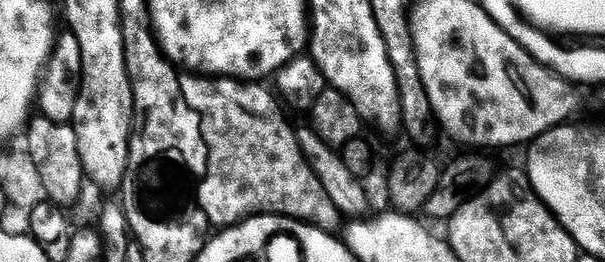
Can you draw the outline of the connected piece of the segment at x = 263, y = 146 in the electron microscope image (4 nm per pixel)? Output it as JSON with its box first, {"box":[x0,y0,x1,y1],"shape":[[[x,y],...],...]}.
{"box":[180,74,343,233],"shape":[[[185,74],[180,77],[182,98],[185,99],[187,107],[191,111],[197,113],[201,119],[201,137],[204,140],[205,148],[208,152],[207,161],[208,168],[205,175],[200,177],[199,183],[201,184],[197,188],[197,196],[195,195],[196,207],[201,208],[203,214],[209,219],[210,225],[214,229],[224,230],[232,225],[240,224],[241,221],[249,219],[250,216],[285,216],[288,220],[303,220],[307,224],[315,224],[317,227],[324,230],[324,232],[336,233],[338,231],[337,225],[342,223],[343,216],[339,212],[333,215],[333,211],[338,209],[332,204],[331,198],[324,192],[324,188],[321,183],[318,182],[312,169],[310,168],[305,156],[298,157],[296,148],[293,148],[292,139],[296,135],[294,129],[289,129],[289,122],[284,120],[277,120],[277,115],[270,115],[267,111],[259,110],[240,92],[238,85],[234,81],[228,78],[210,78],[200,74]]]}

